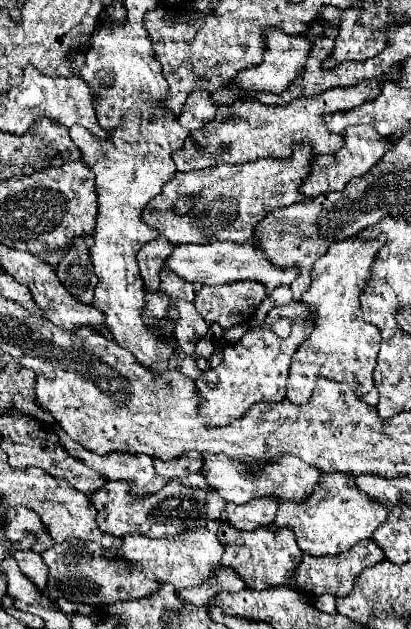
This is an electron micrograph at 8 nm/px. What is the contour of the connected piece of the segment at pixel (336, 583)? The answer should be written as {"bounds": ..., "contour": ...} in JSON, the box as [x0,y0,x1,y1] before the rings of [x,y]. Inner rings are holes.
{"bounds":[290,538,384,598],"contour":[[[366,538],[358,544],[354,544],[348,552],[342,552],[338,556],[330,556],[330,554],[312,556],[312,554],[304,552],[300,564],[296,566],[296,570],[290,576],[290,584],[294,588],[298,588],[300,592],[304,592],[306,596],[310,596],[310,598],[316,598],[324,592],[328,592],[332,596],[346,596],[346,594],[350,594],[350,588],[352,588],[354,578],[358,576],[358,572],[366,566],[374,566],[382,558],[384,558],[384,552],[372,538]]]}

